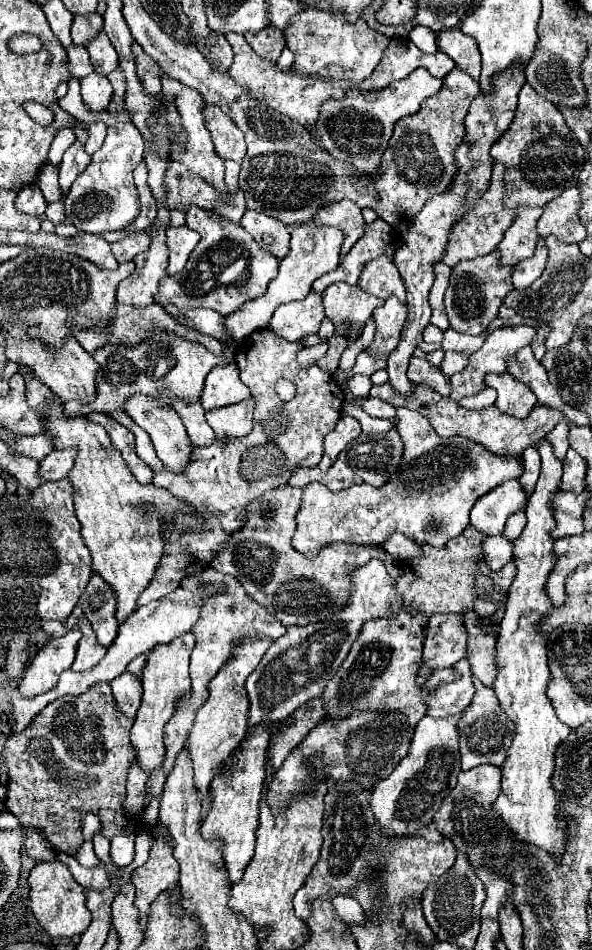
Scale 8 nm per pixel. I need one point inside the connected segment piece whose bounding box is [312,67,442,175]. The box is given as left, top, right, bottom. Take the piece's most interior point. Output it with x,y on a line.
357,129

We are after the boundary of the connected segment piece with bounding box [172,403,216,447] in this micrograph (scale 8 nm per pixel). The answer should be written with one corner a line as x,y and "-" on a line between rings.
174,403
172,407
180,415
186,431
190,435
192,445
206,447
206,445
210,445
214,441
216,435
212,431
212,427
208,427
208,423
204,419
204,409
202,409
200,403
192,403
192,405
188,405
188,403

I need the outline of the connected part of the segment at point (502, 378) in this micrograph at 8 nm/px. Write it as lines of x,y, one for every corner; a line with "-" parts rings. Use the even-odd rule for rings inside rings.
508,373
486,375
486,385
498,391
498,399
494,405
506,415
522,419
528,417
530,411
536,407
536,395
532,395
528,387
520,385
520,381
512,379

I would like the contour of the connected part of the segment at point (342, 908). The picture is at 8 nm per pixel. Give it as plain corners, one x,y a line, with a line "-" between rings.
334,897
332,905
336,907
338,915
346,921
346,923
364,923
364,911
360,907
360,903
352,897

